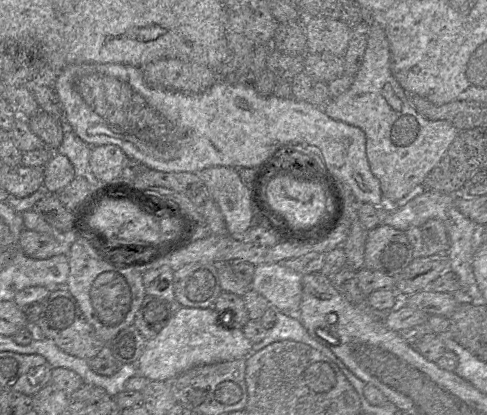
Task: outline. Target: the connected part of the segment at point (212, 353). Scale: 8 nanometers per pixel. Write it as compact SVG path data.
M182 307L172 315L154 339L146 342L143 354L136 364L137 373L148 381L166 382L196 366L247 358L253 344L242 329L222 326L222 319L223 314L213 307Z

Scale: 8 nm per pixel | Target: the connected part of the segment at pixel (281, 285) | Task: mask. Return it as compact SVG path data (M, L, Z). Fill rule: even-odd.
M283 263L255 266L250 289L261 294L271 307L287 315L297 315L302 298L302 277Z

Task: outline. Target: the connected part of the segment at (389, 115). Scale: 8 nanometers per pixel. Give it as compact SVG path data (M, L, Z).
M371 16L371 24L367 29L353 29L354 31L364 31L367 35L367 47L364 55L363 63L359 69L359 71L353 76L353 83L351 87L342 95L330 98L330 100L323 106L325 113L338 121L344 122L346 124L358 127L363 130L366 136L366 154L367 159L370 165L371 172L373 175L379 180L381 192L385 199L385 201L389 204L396 204L402 203L404 199L409 196L413 195L422 188L423 182L426 177L430 174L430 172L436 167L436 165L440 162L446 151L448 150L449 146L455 139L456 135L458 134L458 129L453 126L450 122L445 120L430 120L425 118L421 114L417 112L417 110L413 107L410 102L410 94L400 85L400 83L394 77L391 68L390 68L390 49L389 49L389 42L386 37L386 34L383 28L372 21Z

